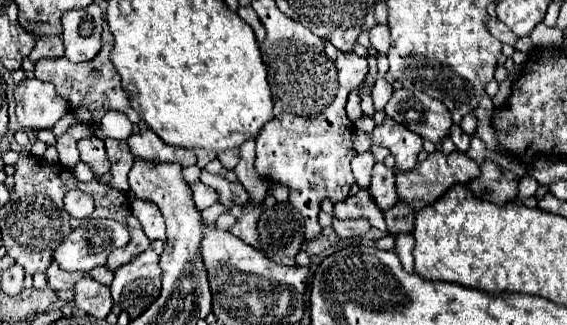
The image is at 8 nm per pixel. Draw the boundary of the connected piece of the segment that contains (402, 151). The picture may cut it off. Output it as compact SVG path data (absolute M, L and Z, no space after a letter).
M385 118L383 124L375 126L371 138L377 146L385 146L395 156L395 168L399 172L409 172L417 166L417 156L423 150L423 140L405 126Z

